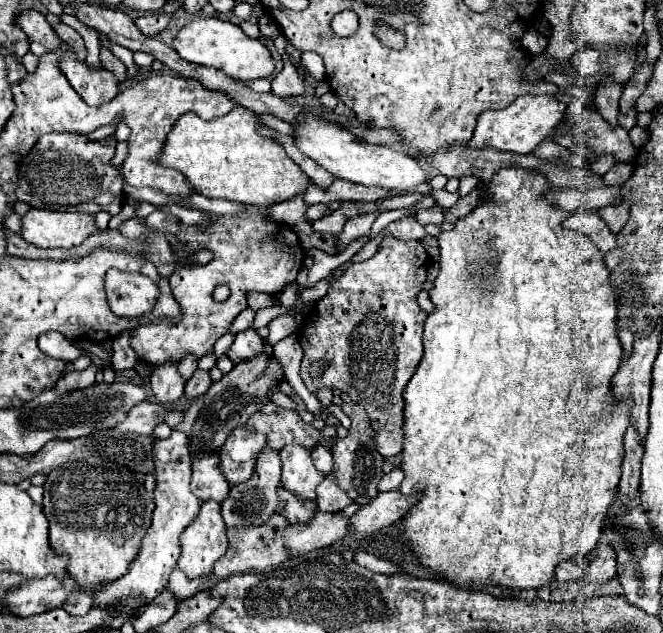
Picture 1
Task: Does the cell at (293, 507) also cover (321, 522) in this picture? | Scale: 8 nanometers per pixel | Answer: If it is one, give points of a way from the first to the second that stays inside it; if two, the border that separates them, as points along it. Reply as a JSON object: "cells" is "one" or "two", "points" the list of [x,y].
{"cells":"two","points":[[289,524],[309,521],[314,516],[314,513],[316,513],[316,511],[319,510]]}

